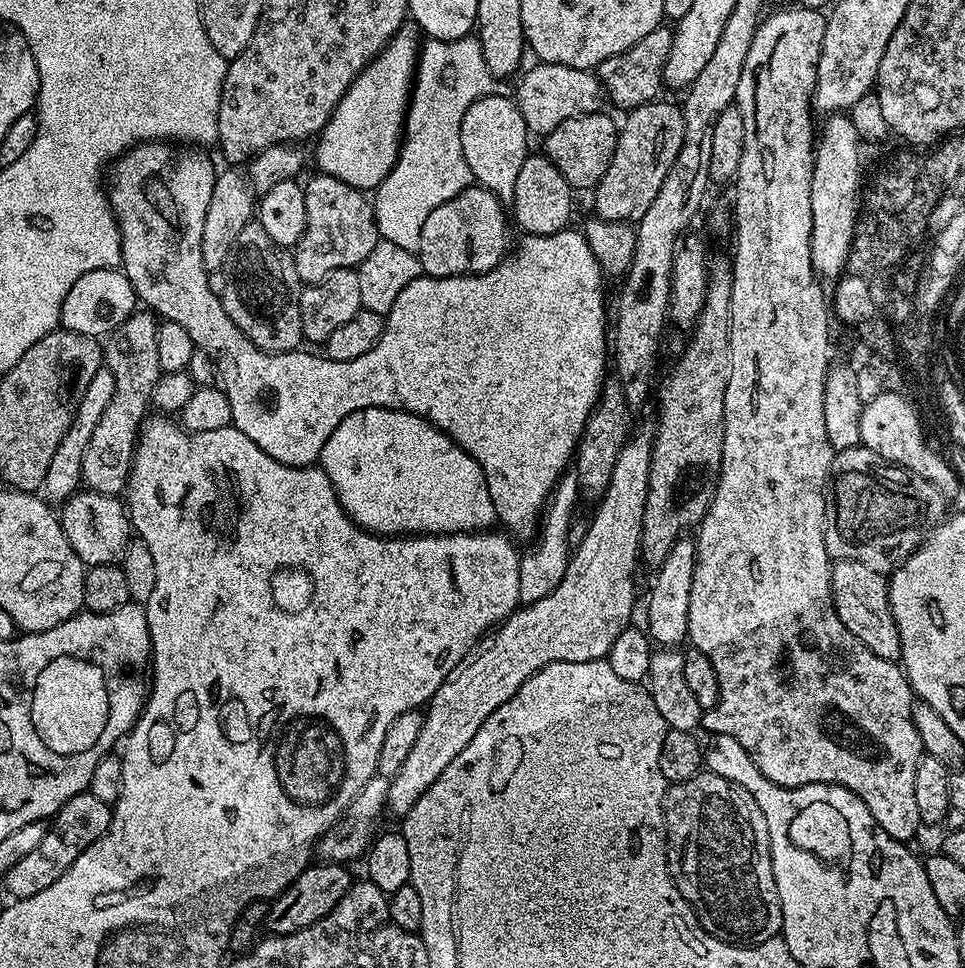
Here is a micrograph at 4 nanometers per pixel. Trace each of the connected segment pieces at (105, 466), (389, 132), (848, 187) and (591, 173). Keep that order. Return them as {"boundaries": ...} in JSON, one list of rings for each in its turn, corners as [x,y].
{"boundaries":[[[[137,310],[122,326],[108,333],[102,344],[103,367],[114,374],[114,398],[106,406],[90,446],[86,446],[82,458],[80,479],[85,489],[119,497],[128,487],[128,472],[132,469],[132,455],[136,452],[136,438],[152,402],[152,391],[158,382],[161,370],[158,366],[158,320],[151,311]]],[[[405,26],[388,40],[386,47],[354,78],[350,90],[342,94],[342,102],[333,110],[326,126],[315,137],[316,164],[321,173],[333,176],[361,190],[375,190],[390,174],[394,162],[400,157],[404,139],[404,118],[408,114],[408,102],[416,79],[416,62],[420,58],[422,36],[415,27]]],[[[832,114],[827,117],[824,130],[819,131],[812,157],[810,178],[810,258],[817,277],[836,278],[844,271],[852,239],[856,233],[856,221],[862,208],[860,203],[860,175],[864,164],[860,161],[862,141],[858,130],[854,130],[851,115]]],[[[607,111],[582,114],[578,118],[566,118],[562,126],[554,126],[548,135],[543,137],[543,155],[548,157],[554,166],[558,166],[558,174],[566,178],[566,182],[573,190],[580,188],[595,189],[598,181],[610,170],[610,162],[614,158],[616,137],[618,135],[617,121],[612,121]]]]}

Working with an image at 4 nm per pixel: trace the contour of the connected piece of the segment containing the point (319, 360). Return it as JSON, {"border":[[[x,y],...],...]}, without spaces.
{"border":[[[140,142],[135,148],[128,149],[111,165],[106,184],[108,202],[112,206],[112,213],[116,216],[116,221],[120,224],[122,271],[126,274],[126,278],[130,278],[130,286],[134,286],[137,301],[145,309],[155,313],[160,320],[178,322],[178,326],[184,327],[189,332],[190,338],[194,338],[196,349],[203,350],[214,361],[219,387],[223,388],[230,402],[230,414],[234,427],[242,430],[242,434],[246,434],[246,438],[250,438],[250,442],[254,442],[254,446],[258,446],[263,452],[270,454],[270,458],[274,458],[286,466],[307,468],[319,461],[322,446],[326,446],[326,438],[330,438],[330,434],[334,434],[334,426],[338,426],[338,422],[342,422],[342,418],[354,414],[354,410],[393,408],[403,412],[412,412],[441,428],[455,444],[462,446],[462,450],[466,450],[466,454],[470,454],[470,458],[474,458],[484,467],[486,486],[490,486],[490,498],[494,502],[497,521],[501,525],[504,523],[503,527],[513,537],[535,537],[552,490],[569,467],[570,461],[575,457],[580,435],[584,432],[584,427],[594,406],[600,400],[600,388],[606,379],[604,367],[608,368],[610,364],[610,316],[609,313],[608,316],[604,313],[606,277],[601,272],[600,263],[594,258],[594,250],[590,250],[583,231],[565,230],[558,234],[546,234],[545,236],[525,235],[524,241],[516,249],[513,247],[498,266],[494,266],[488,272],[478,272],[475,276],[420,275],[416,280],[410,282],[395,299],[393,308],[384,316],[384,329],[380,335],[380,341],[370,350],[366,350],[366,354],[362,354],[362,358],[350,358],[350,362],[338,362],[328,359],[323,354],[315,356],[312,352],[304,352],[305,350],[263,352],[261,348],[254,346],[254,342],[250,342],[250,338],[246,338],[246,334],[242,334],[242,330],[238,330],[238,326],[234,326],[230,314],[226,314],[223,299],[216,296],[214,290],[210,290],[208,285],[210,272],[205,268],[202,258],[204,249],[202,222],[206,222],[206,206],[210,206],[210,194],[214,194],[214,182],[218,175],[218,168],[208,161],[208,156],[204,152],[207,151],[196,146],[177,146],[172,142]]]}

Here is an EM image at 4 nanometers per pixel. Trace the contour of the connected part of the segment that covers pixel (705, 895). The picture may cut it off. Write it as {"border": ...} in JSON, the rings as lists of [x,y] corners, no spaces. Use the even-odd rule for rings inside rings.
{"border":[[[707,770],[697,772],[694,778],[690,778],[686,782],[669,784],[667,792],[664,793],[664,835],[668,841],[668,869],[672,875],[672,880],[682,894],[682,898],[686,898],[686,902],[695,910],[696,916],[700,919],[700,925],[711,936],[727,944],[747,946],[749,944],[761,944],[770,938],[781,935],[784,923],[782,922],[782,906],[778,898],[778,886],[774,882],[770,834],[766,830],[766,818],[762,814],[758,802],[754,802],[750,790],[738,786],[738,782],[727,780]]]}

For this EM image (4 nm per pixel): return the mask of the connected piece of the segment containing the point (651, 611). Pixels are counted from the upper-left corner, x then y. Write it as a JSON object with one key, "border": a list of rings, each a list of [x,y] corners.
{"border":[[[685,534],[670,546],[670,554],[662,558],[662,562],[655,569],[656,577],[652,580],[652,589],[648,592],[648,624],[646,631],[653,645],[660,648],[681,647],[680,643],[688,640],[688,611],[690,610],[690,586],[694,586],[694,566],[696,565],[696,542],[691,535]]]}

